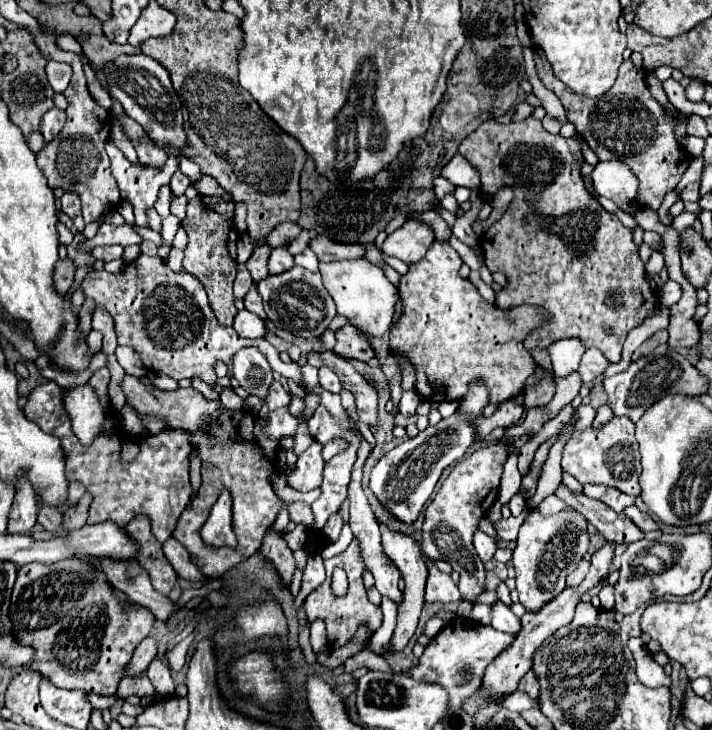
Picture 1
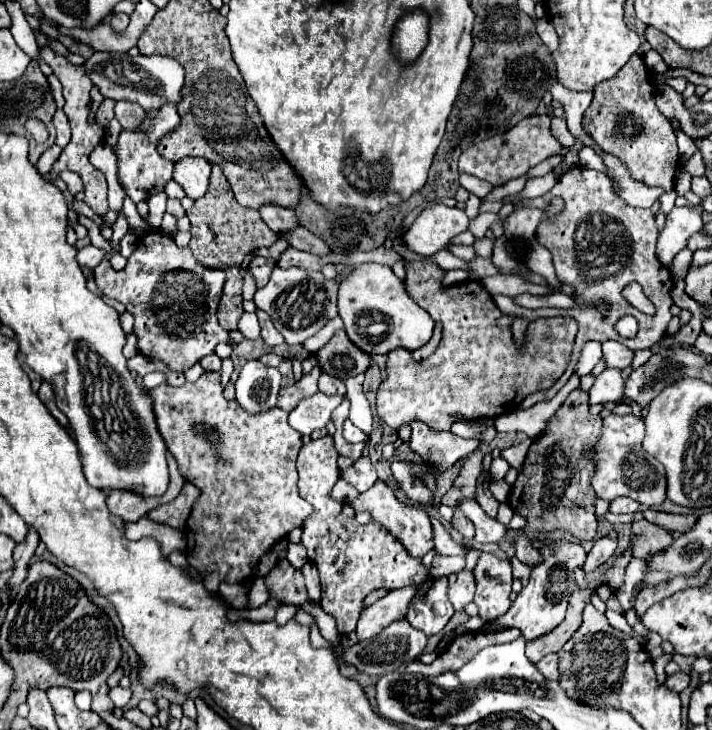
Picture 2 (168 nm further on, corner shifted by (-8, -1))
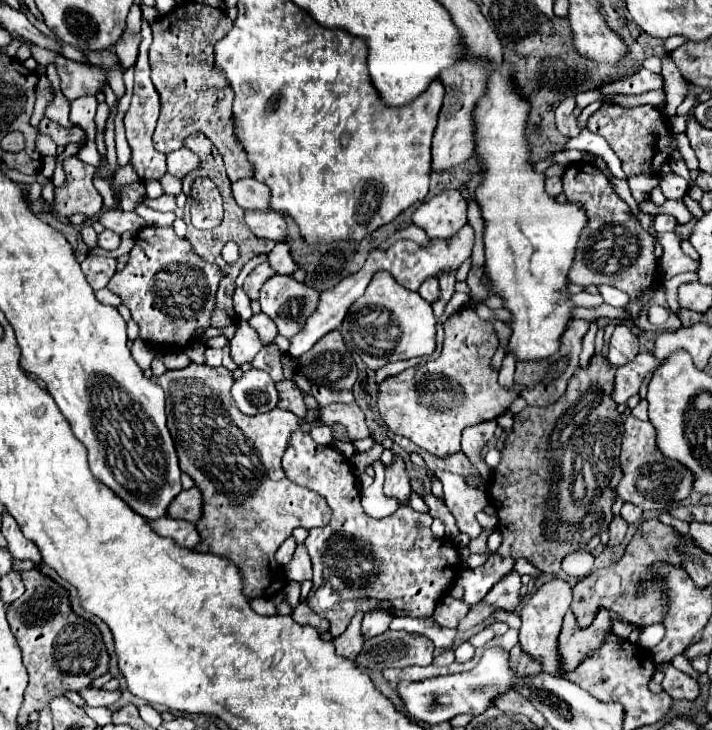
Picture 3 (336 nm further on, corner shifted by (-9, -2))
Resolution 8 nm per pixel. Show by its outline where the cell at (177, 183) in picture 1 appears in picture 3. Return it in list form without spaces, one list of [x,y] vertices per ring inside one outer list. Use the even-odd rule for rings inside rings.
[[[166,173],[161,179],[161,186],[163,186],[163,192],[165,194],[173,194],[173,196],[177,196],[182,192],[182,183],[179,178]]]

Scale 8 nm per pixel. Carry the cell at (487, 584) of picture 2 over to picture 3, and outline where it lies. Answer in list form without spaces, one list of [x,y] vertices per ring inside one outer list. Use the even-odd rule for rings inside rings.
[[[511,570],[507,578],[501,578],[489,590],[489,594],[483,598],[483,604],[513,612],[519,606],[519,588],[521,588],[521,576],[515,570]]]

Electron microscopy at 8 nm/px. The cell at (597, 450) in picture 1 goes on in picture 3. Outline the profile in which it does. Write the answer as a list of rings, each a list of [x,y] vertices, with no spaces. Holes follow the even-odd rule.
[[[623,416],[623,440],[621,440],[621,482],[615,488],[615,496],[623,502],[631,502],[643,510],[663,510],[673,502],[681,502],[691,494],[693,476],[679,462],[665,458],[655,444],[655,428],[651,422],[641,422],[635,416]]]

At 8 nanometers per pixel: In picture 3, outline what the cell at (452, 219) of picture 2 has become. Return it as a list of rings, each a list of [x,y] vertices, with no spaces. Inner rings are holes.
[[[447,190],[423,202],[413,214],[413,224],[423,228],[429,238],[449,238],[467,224],[465,214],[467,200],[459,190]]]

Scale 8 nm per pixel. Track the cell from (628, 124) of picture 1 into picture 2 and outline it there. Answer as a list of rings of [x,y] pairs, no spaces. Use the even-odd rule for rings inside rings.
[[[634,55],[610,81],[602,81],[600,85],[596,85],[594,99],[592,99],[590,107],[584,111],[582,127],[584,127],[584,133],[590,135],[606,153],[612,153],[614,157],[618,157],[636,181],[650,185],[650,187],[662,187],[664,191],[670,191],[670,189],[674,189],[674,177],[680,169],[676,131],[674,131],[670,119],[666,119],[656,109],[656,105],[654,105],[656,87],[650,81],[652,81],[652,75],[650,75],[648,67],[644,65],[642,57]]]

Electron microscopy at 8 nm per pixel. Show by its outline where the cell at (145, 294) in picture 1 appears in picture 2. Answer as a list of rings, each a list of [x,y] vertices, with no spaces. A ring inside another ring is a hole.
[[[154,229],[138,239],[124,271],[114,271],[104,259],[94,269],[94,277],[100,293],[122,301],[134,315],[140,353],[164,361],[170,369],[182,373],[198,363],[200,357],[214,353],[216,343],[232,343],[228,331],[222,329],[216,319],[226,273],[204,267],[188,247],[178,247],[174,239],[162,231]]]

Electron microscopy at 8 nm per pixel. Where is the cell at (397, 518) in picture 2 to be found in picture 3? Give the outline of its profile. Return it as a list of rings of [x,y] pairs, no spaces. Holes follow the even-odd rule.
[[[395,456],[393,466],[385,472],[385,484],[383,492],[389,498],[399,500],[401,506],[409,506],[409,496],[411,496],[411,480],[405,470],[405,464]]]

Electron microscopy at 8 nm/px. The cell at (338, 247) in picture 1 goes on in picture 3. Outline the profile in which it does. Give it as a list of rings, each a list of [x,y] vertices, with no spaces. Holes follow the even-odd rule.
[[[249,212],[245,214],[245,222],[251,228],[253,234],[259,238],[275,240],[275,242],[285,242],[287,234],[287,224],[283,220],[283,214],[279,212]]]

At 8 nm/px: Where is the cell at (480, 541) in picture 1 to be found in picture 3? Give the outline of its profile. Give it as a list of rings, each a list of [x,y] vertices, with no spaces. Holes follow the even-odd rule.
[[[435,472],[435,474],[443,482],[443,500],[451,510],[451,514],[455,516],[459,532],[465,532],[471,538],[481,536],[483,528],[477,522],[477,512],[485,510],[489,498],[483,492],[467,486],[465,478],[459,474],[451,472]]]

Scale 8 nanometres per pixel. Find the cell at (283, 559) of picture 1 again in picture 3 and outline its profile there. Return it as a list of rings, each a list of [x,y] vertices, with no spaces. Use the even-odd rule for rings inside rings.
[[[301,600],[301,602],[295,606],[295,610],[293,610],[293,620],[299,622],[299,624],[311,624],[311,626],[315,626],[315,628],[321,630],[321,632],[329,630],[329,622],[327,622],[325,618],[317,616],[317,614],[309,608],[307,600]]]

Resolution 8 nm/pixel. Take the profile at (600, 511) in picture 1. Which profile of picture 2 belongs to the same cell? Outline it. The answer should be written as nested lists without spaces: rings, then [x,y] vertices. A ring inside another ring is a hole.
[[[646,519],[634,521],[632,531],[634,531],[634,535],[630,541],[634,541],[634,557],[642,557],[642,559],[664,551],[674,541],[674,537],[668,529],[654,525]]]

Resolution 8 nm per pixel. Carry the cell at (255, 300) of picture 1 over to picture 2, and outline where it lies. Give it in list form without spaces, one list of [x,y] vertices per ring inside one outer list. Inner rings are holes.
[[[256,311],[258,319],[260,319],[260,325],[262,325],[262,341],[268,345],[268,347],[274,347],[274,345],[282,345],[284,343],[284,337],[276,331],[276,327],[272,325],[270,317],[264,313],[264,311]]]

